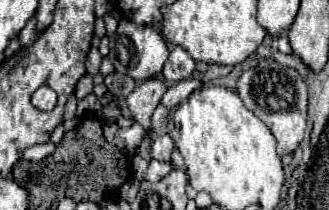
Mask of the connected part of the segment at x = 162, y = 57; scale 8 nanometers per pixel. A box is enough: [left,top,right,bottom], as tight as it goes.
[109,20,169,80]

